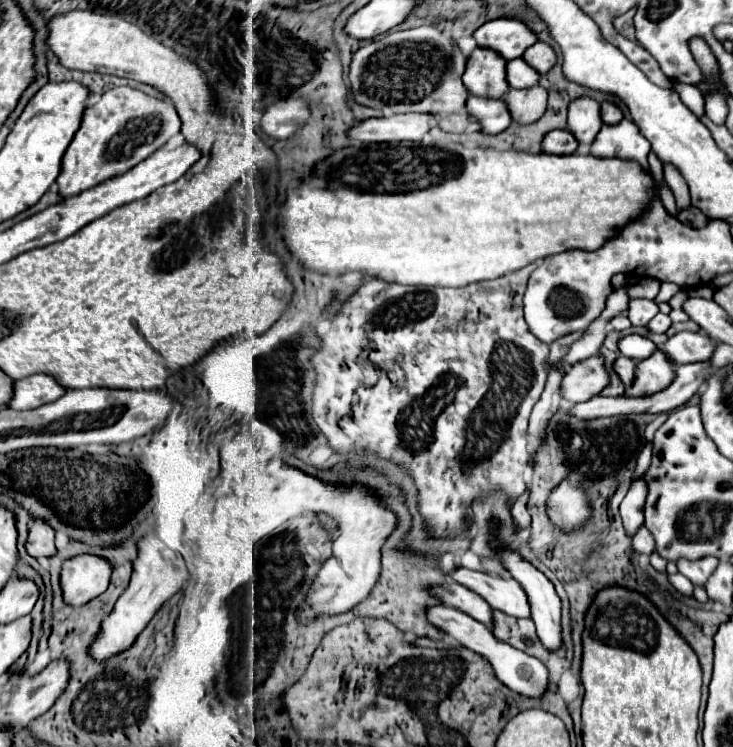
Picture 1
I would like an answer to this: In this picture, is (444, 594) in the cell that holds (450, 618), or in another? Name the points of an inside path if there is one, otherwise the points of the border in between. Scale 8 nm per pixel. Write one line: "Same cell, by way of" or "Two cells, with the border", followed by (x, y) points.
Two cells, with the border (449, 606), (463, 611), (466, 615), (470, 615), (476, 621), (491, 628)

